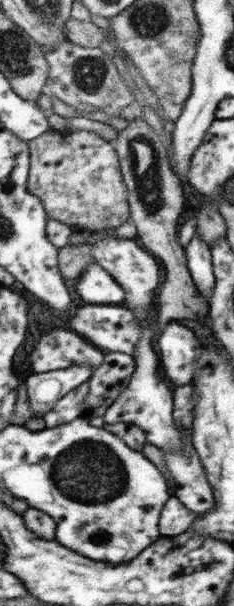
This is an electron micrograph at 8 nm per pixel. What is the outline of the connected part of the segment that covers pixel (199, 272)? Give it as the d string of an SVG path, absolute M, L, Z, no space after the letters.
M199 235L184 247L190 275L195 283L196 290L203 297L211 296L216 278L212 267L212 249Z

